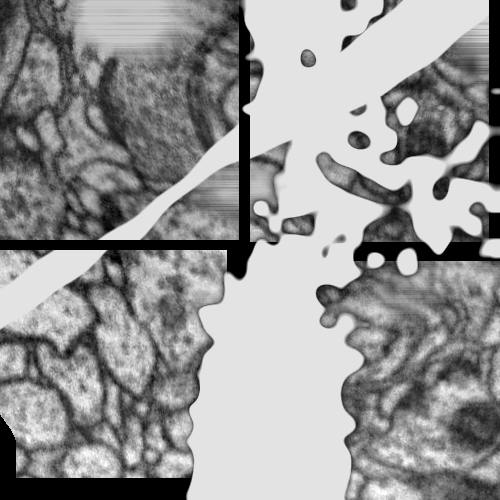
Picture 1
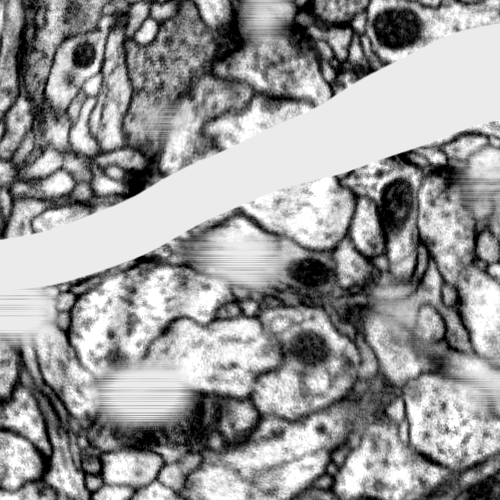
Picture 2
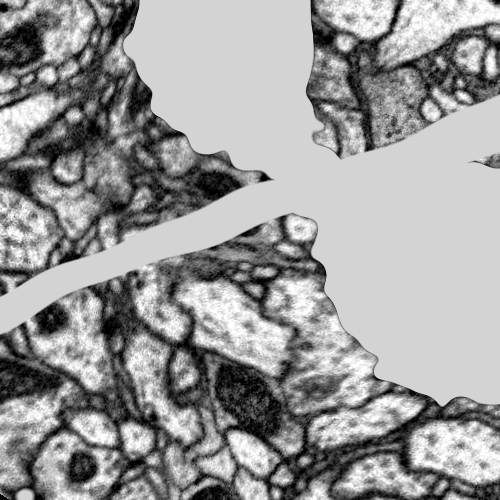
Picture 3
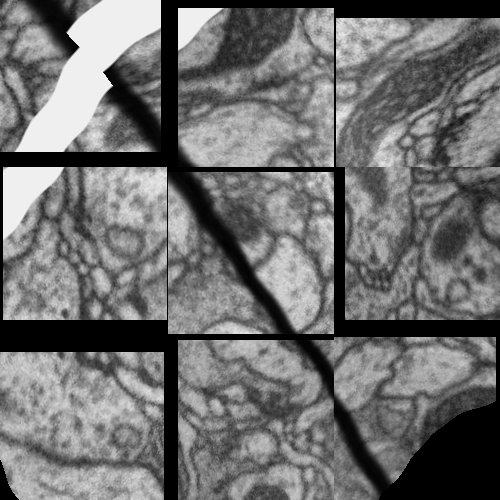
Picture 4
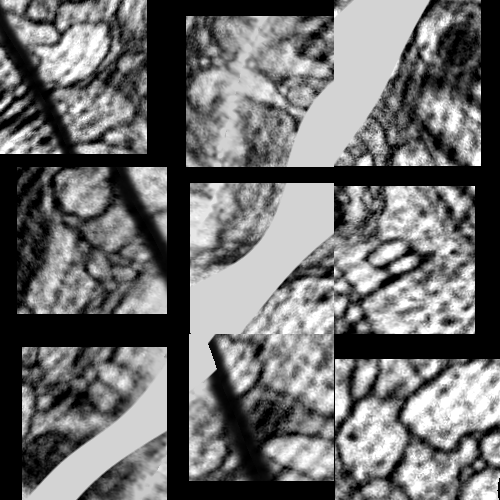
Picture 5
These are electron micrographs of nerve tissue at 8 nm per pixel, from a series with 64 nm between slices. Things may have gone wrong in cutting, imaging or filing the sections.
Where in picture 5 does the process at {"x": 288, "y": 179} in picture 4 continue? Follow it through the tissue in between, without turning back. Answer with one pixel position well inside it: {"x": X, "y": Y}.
{"x": 123, "y": 273}

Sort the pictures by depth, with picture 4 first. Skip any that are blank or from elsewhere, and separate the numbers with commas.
4, 5, 1, 3, 2

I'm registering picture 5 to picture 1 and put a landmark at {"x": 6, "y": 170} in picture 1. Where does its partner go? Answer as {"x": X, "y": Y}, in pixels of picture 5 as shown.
{"x": 444, "y": 287}

